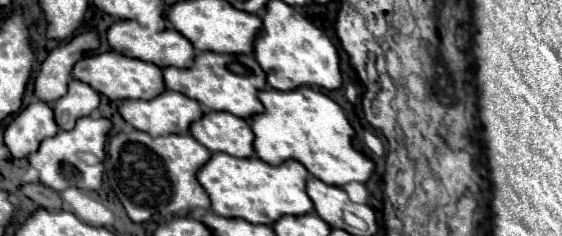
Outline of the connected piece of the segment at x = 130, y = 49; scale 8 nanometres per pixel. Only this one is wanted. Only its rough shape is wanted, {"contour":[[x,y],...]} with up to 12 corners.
{"contour":[[115,20],[107,42],[115,52],[159,68],[189,68],[191,42],[177,30],[153,32]]}

